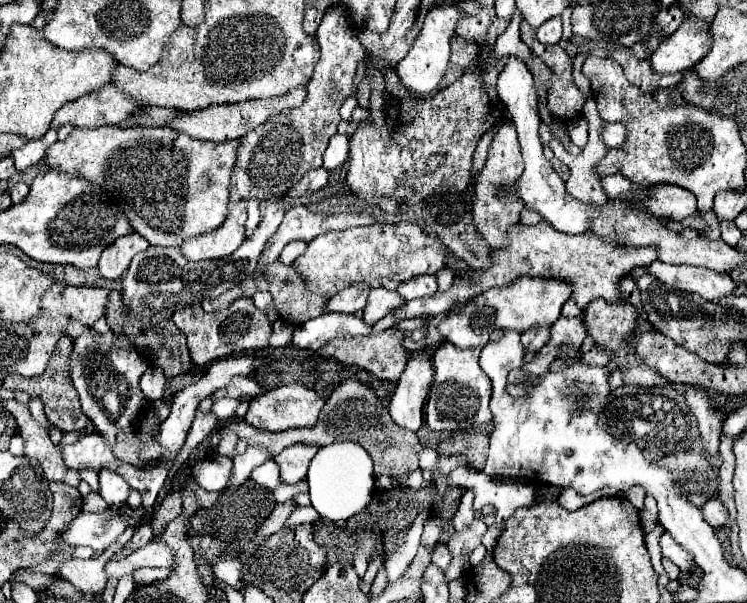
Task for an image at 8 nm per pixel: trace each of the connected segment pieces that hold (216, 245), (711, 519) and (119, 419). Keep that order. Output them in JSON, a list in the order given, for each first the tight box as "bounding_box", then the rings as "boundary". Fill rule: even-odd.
[{"bounding_box":[180,5,366,261],"boundary":[[[334,5],[326,11],[316,31],[316,39],[320,43],[322,57],[308,83],[308,95],[304,103],[298,109],[290,109],[286,113],[270,117],[264,125],[256,127],[242,139],[230,187],[230,215],[224,221],[224,225],[218,227],[216,231],[188,239],[180,247],[186,259],[202,261],[232,255],[246,239],[244,223],[248,217],[246,215],[248,199],[264,201],[272,197],[282,197],[308,171],[322,167],[322,155],[326,151],[328,139],[336,133],[336,127],[342,121],[338,109],[344,103],[344,99],[352,93],[356,67],[358,61],[366,57],[366,51],[354,37],[354,21],[344,5]]]},{"bounding_box":[700,499,728,527],"boundary":[[[710,499],[706,505],[702,505],[700,511],[704,515],[704,521],[710,523],[712,527],[728,525],[728,511],[724,509],[724,505],[718,499]]]},{"bounding_box":[70,329,148,447],"boundary":[[[90,329],[86,335],[74,339],[74,351],[70,357],[70,379],[80,395],[82,411],[94,423],[96,431],[108,441],[110,447],[114,447],[118,431],[124,429],[140,413],[144,395],[138,383],[148,367],[136,349],[114,347],[114,341],[114,333],[100,335],[94,329]],[[122,383],[128,385],[128,395],[120,393],[118,385]]]}]

